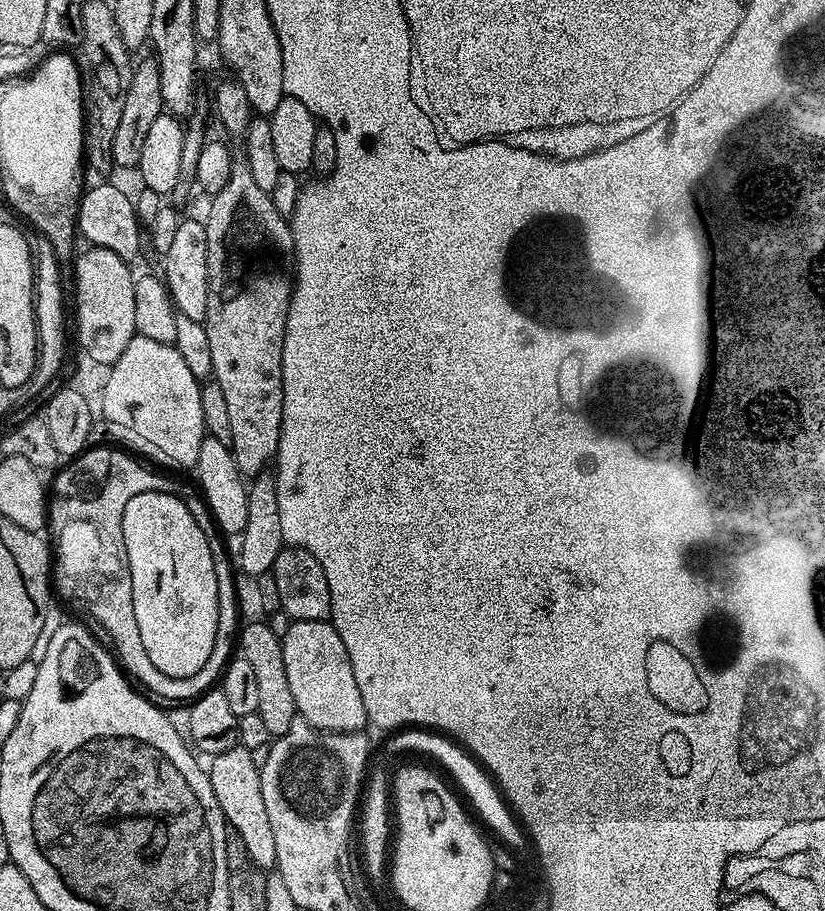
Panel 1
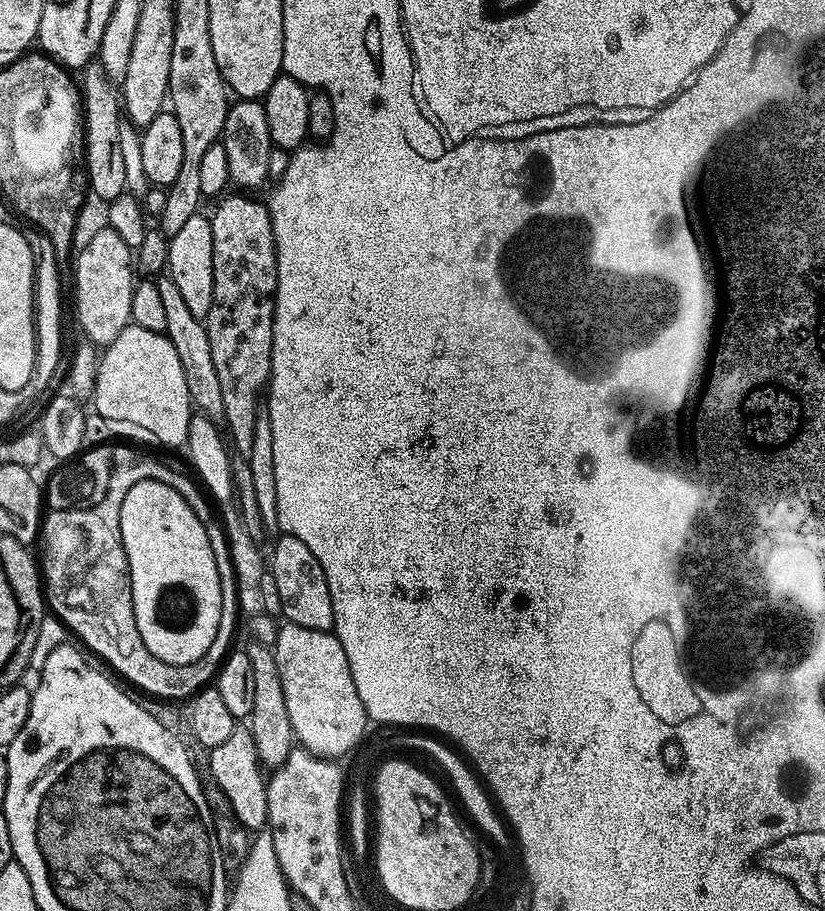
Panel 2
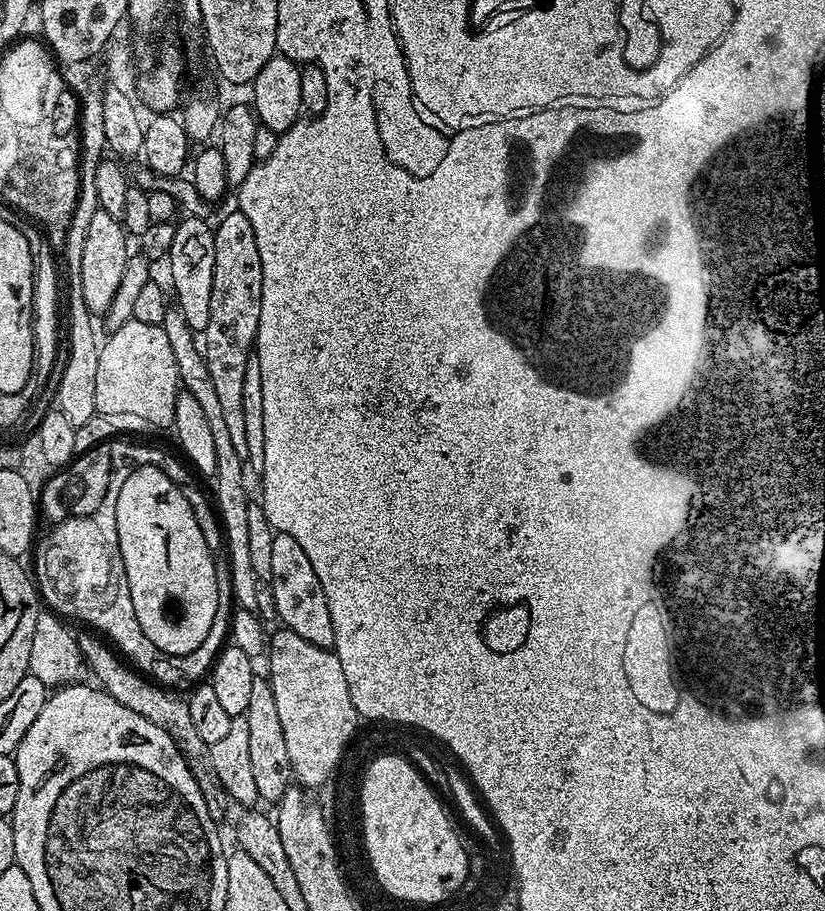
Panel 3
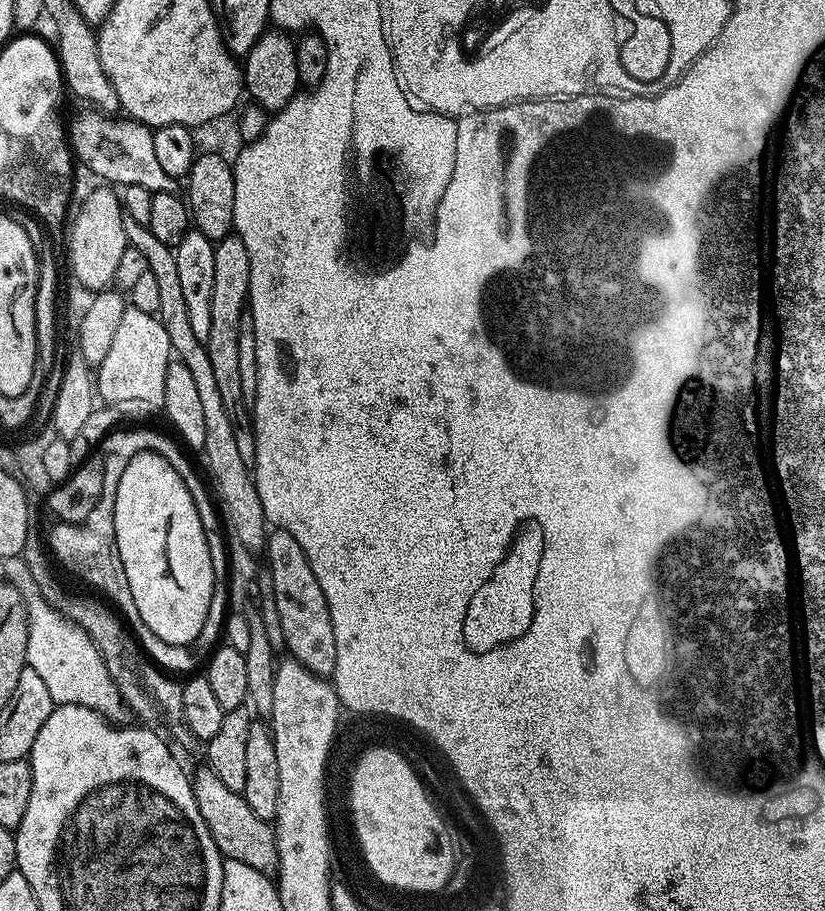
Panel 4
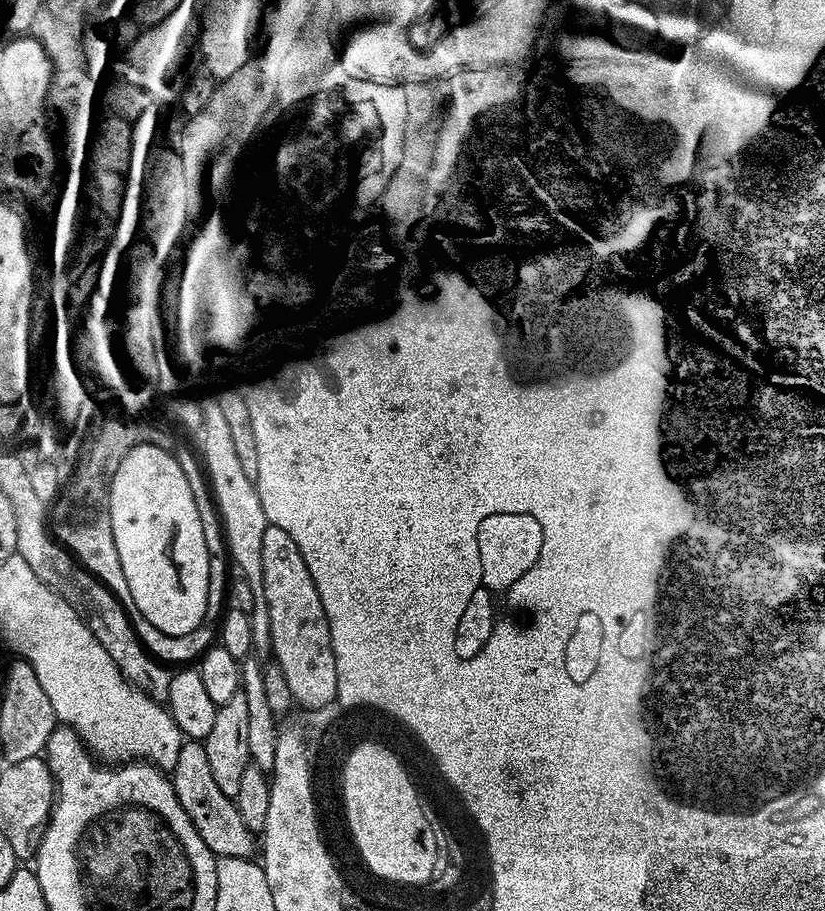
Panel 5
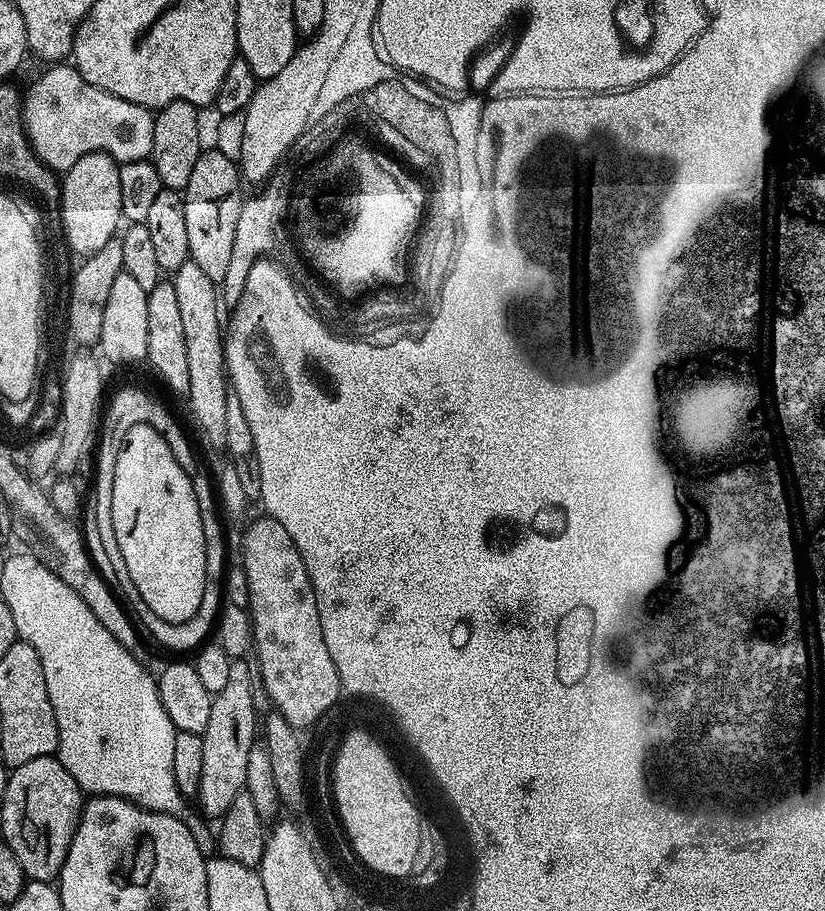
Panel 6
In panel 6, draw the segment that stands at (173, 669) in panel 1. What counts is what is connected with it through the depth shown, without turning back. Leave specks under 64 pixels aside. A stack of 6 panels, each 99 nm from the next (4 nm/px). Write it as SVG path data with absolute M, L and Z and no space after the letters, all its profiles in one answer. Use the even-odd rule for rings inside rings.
M139 424L136 432L128 437L128 444L124 444L124 456L120 456L120 464L114 466L116 470L116 501L113 502L112 525L114 526L115 537L118 538L119 549L122 550L122 562L130 570L134 578L134 586L138 594L155 613L159 613L166 622L182 622L187 617L193 616L196 612L196 605L200 604L200 588L204 584L204 540L200 540L200 516L196 516L196 500L192 500L192 488L188 488L188 480L184 480L184 472L176 468L176 460L168 456L168 448L164 448L164 440L152 432L152 426Z

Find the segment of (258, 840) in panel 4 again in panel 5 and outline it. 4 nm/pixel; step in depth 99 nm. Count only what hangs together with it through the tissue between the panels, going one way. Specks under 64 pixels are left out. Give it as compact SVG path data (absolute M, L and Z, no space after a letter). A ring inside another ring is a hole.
M185 739L178 750L178 762L170 769L170 779L178 802L182 802L182 810L190 814L190 822L194 822L194 830L202 834L202 842L210 846L217 858L249 858L252 851L257 851L258 840L253 832L242 822L242 814L238 810L233 797L222 794L218 790L218 781L210 771L210 758L206 758L203 743L198 740Z

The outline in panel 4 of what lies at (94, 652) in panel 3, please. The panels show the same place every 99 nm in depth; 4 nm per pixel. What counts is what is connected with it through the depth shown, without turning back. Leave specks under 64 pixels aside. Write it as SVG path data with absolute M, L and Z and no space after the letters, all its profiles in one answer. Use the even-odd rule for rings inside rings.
M29 534L26 538L22 559L28 565L28 574L35 582L36 591L40 593L40 597L54 610L63 614L67 620L74 621L88 635L90 642L94 642L102 662L106 662L106 670L110 674L110 678L114 678L114 686L118 686L118 694L124 700L125 709L131 715L133 712L140 719L137 721L151 726L153 729L163 730L173 741L176 739L182 747L197 747L198 741L186 726L182 714L183 683L165 672L159 664L154 663L146 655L144 649L140 647L140 643L133 636L132 629L125 625L116 609L95 595L75 596L74 593L67 592L60 585L59 578L56 577L57 569L50 559L41 537L39 540L36 534Z

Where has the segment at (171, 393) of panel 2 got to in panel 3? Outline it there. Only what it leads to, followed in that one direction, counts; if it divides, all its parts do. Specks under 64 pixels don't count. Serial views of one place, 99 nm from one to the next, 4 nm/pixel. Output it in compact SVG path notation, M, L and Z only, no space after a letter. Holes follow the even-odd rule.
M130 319L124 326L110 333L109 340L99 345L96 411L101 416L120 418L137 416L148 424L167 429L174 418L174 402L182 390L174 350L170 350L170 338L166 338L163 326L150 326L150 322Z

